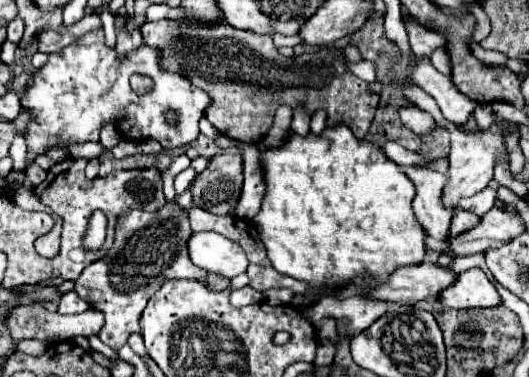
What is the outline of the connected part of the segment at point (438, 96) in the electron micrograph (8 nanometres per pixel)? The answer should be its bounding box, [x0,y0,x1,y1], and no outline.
[408,59,476,125]

